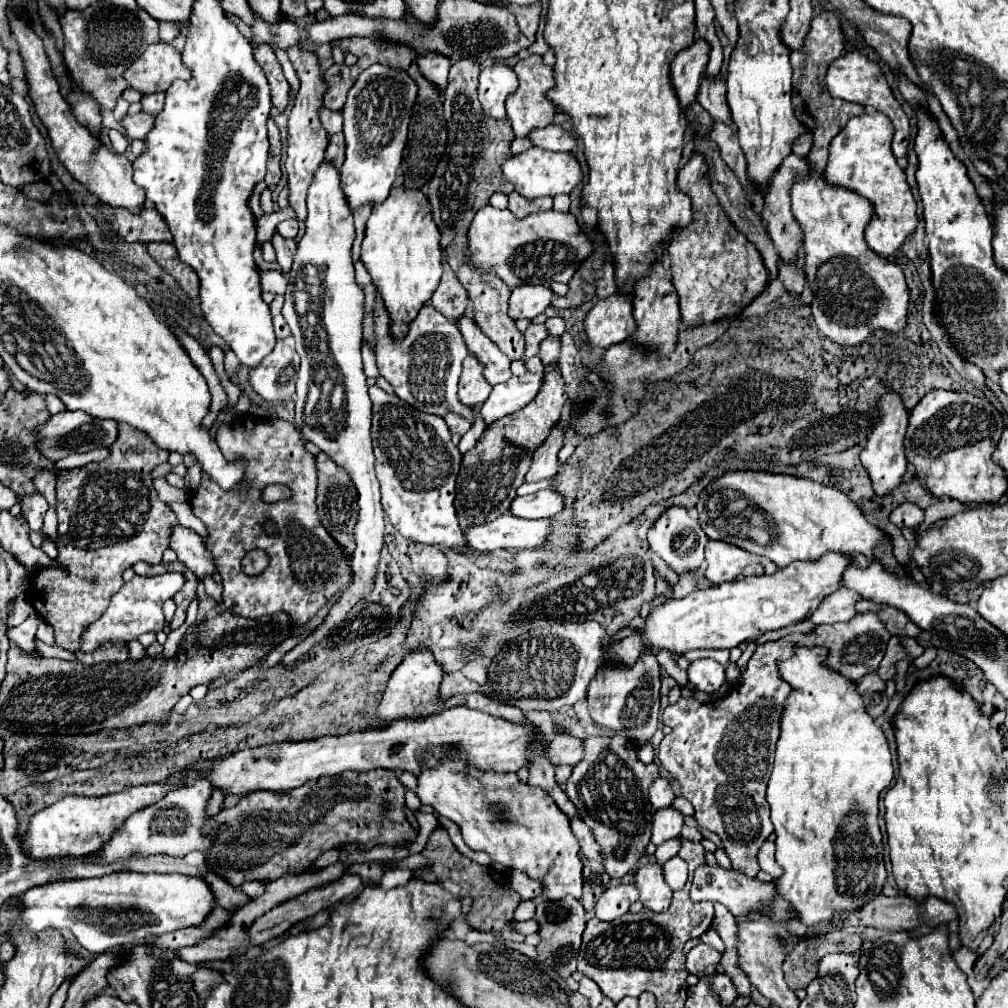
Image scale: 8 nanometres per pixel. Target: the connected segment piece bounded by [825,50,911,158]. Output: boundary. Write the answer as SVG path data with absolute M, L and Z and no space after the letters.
M849 50L849 52L845 52L845 54L839 56L839 58L835 58L835 60L829 64L827 76L825 76L825 84L827 84L827 90L829 90L829 94L831 94L833 98L841 98L841 100L847 100L847 102L855 102L855 104L861 104L861 106L867 106L867 108L871 106L871 108L883 112L883 114L891 120L891 124L893 124L893 128L895 128L893 144L891 144L891 146L893 146L893 154L895 154L897 158L905 156L907 144L909 144L909 136L911 136L909 118L907 118L907 114L901 110L899 102L893 98L891 88L889 88L885 76L881 74L881 70L879 70L877 64L869 62L869 60L867 60L865 56L861 56L859 52L851 52L851 50Z

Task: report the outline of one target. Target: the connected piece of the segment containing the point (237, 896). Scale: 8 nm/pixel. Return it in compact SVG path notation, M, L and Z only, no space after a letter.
M209 874L205 876L205 880L209 880L213 894L217 894L217 904L227 910L239 910L251 902L249 896L245 896L241 890L235 890L229 882L219 878L217 874Z

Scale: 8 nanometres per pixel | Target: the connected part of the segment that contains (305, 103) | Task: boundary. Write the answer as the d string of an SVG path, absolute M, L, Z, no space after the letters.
M293 46L287 50L289 60L297 72L297 78L301 82L301 88L297 92L293 110L289 114L289 126L287 126L287 160L285 160L285 168L289 174L289 202L291 206L297 210L297 220L305 220L307 218L307 206L305 206L305 198L307 198L307 188L311 184L311 178L317 170L317 166L321 164L321 158L325 154L327 148L327 132L321 126L319 120L319 106L323 104L323 94L325 94L325 82L319 76L319 66L317 66L317 58L313 52L305 50L303 46Z

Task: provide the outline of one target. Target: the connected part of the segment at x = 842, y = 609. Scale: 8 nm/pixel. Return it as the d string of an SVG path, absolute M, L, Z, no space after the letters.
M837 590L833 594L829 594L827 598L821 600L819 608L807 618L813 624L835 624L835 622L847 622L855 616L853 606L857 602L857 594L853 594L851 590Z

